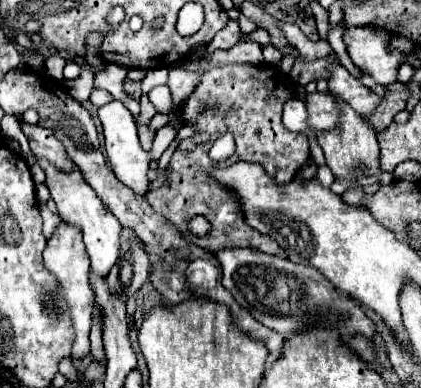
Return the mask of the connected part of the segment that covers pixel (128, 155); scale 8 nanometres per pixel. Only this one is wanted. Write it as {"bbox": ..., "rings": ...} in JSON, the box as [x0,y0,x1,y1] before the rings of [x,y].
{"bbox":[98,99,177,195],"rings":[[[112,99],[110,103],[98,107],[98,119],[100,119],[102,129],[104,129],[106,153],[108,153],[108,159],[110,159],[110,163],[112,163],[112,169],[114,169],[116,177],[118,177],[124,185],[132,187],[136,193],[144,195],[144,193],[148,191],[146,173],[149,171],[149,163],[152,160],[159,160],[161,158],[163,152],[176,138],[177,130],[170,125],[160,128],[155,134],[152,149],[150,151],[144,151],[144,149],[140,147],[140,141],[138,141],[138,135],[136,135],[136,121],[132,119],[130,111],[124,107],[122,101]]]}

